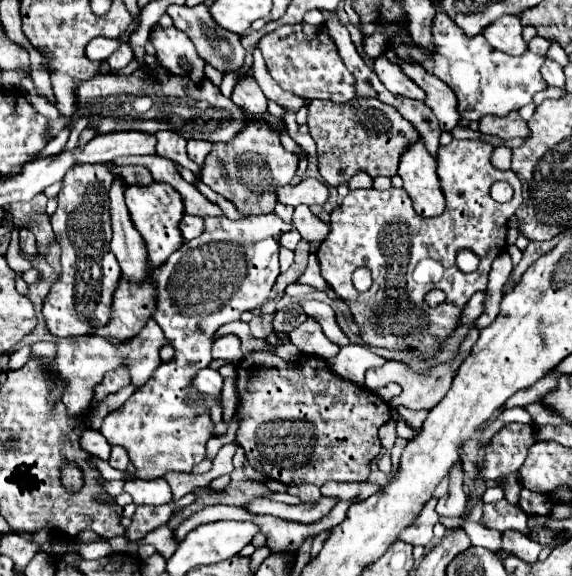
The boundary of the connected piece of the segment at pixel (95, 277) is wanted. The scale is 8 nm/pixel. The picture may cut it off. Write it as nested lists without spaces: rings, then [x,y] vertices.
[[[78,164],[68,170],[64,176],[62,190],[58,194],[58,208],[52,214],[52,228],[58,236],[60,248],[62,248],[62,274],[50,288],[50,294],[44,300],[42,314],[46,320],[46,328],[54,336],[82,336],[92,332],[98,326],[106,326],[110,322],[110,308],[112,298],[118,288],[120,270],[118,262],[110,250],[110,214],[108,214],[108,190],[110,182],[114,180],[114,174],[110,172],[112,164]]]

